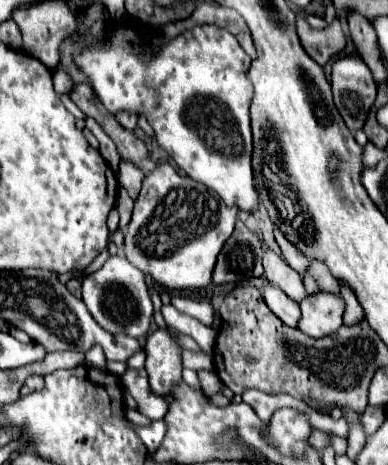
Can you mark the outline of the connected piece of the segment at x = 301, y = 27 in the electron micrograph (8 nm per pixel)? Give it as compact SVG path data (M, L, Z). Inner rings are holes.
M296 18L296 32L302 42L302 48L308 52L308 56L324 66L338 50L346 46L346 36L338 22L324 30L316 30L306 24L304 18Z

